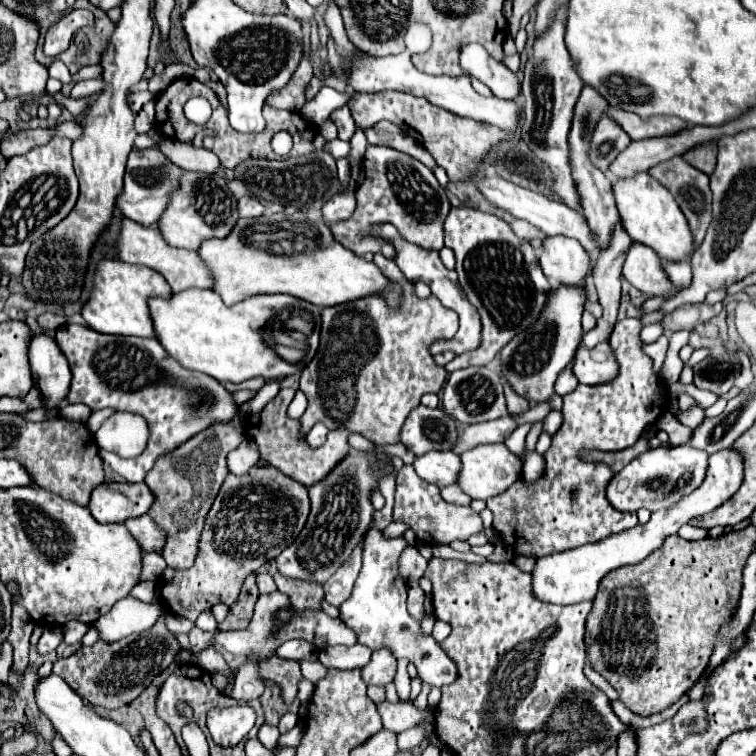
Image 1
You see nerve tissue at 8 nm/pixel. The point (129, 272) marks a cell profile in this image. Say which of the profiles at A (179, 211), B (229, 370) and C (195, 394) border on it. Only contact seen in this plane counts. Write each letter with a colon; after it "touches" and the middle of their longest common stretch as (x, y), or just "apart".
A: apart
B: touches (150, 311)
C: touches (120, 335)

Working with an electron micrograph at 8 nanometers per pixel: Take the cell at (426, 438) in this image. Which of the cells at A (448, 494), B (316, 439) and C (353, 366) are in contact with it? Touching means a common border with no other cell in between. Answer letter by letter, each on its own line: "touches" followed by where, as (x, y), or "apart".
A: apart
B: apart
C: touches (405, 422)

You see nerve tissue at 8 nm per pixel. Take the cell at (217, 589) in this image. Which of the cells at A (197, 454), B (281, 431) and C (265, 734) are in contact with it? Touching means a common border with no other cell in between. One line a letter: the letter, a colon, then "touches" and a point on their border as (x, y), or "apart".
A: touches (203, 526)
B: touches (284, 473)
C: apart

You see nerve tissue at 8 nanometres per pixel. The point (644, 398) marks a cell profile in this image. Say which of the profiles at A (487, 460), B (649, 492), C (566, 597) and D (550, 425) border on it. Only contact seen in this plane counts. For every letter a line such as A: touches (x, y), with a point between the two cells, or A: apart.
A: touches (503, 490)
B: touches (610, 501)
C: touches (588, 543)
D: touches (561, 422)

